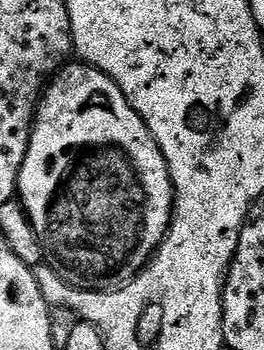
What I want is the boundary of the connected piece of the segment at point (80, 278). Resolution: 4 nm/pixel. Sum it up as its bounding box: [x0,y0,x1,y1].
[18,60,174,290]

